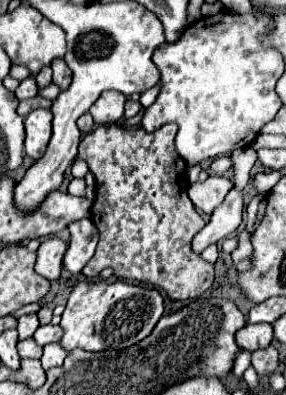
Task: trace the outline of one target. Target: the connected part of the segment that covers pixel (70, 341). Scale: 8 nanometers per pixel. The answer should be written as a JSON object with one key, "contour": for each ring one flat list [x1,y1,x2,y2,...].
{"contour":[[83,280,71,290,69,302,61,316,61,328,65,330,61,346,69,352,75,348,89,352,129,348,133,344,139,344,143,338,151,334,163,312,165,312,165,302,155,288,143,288,123,280,115,282]]}

